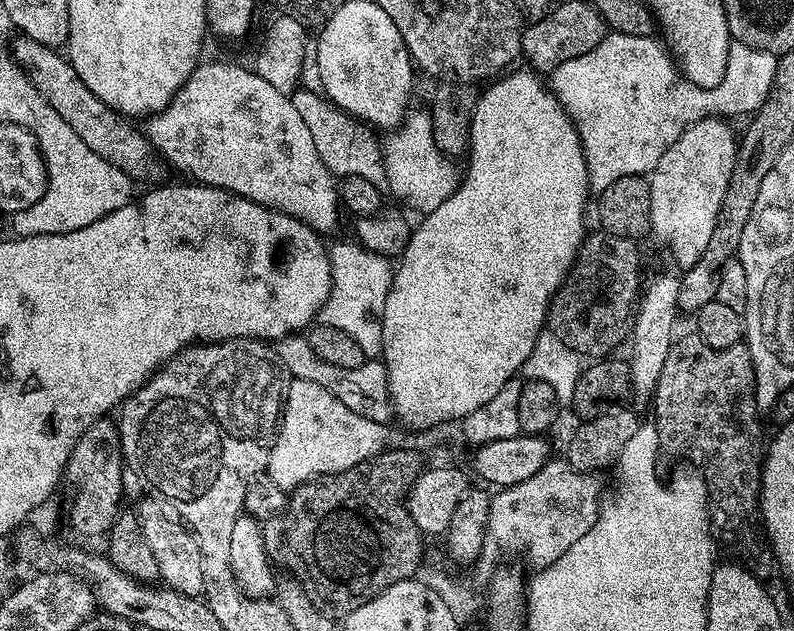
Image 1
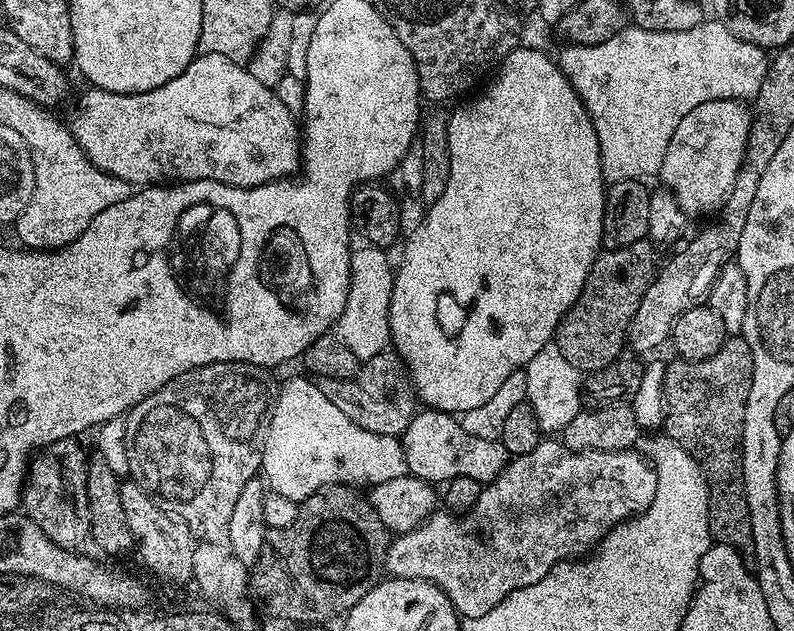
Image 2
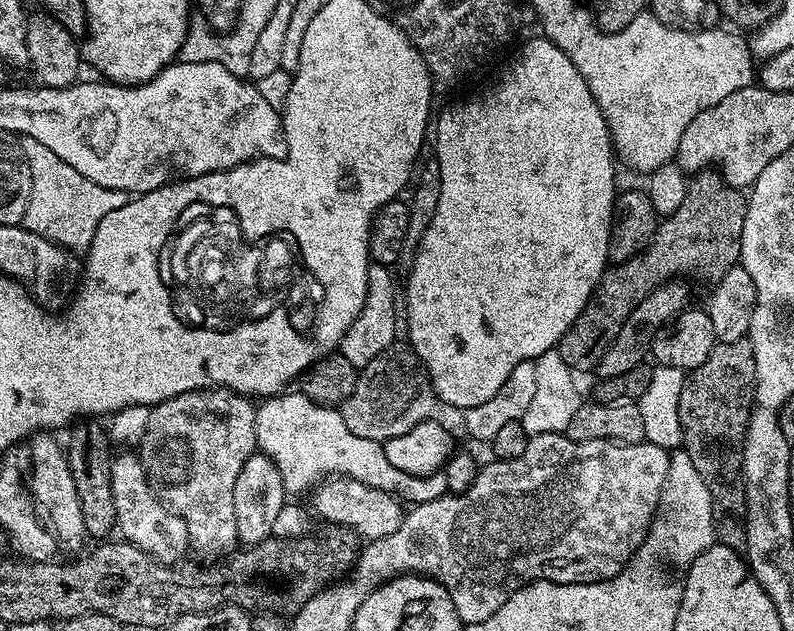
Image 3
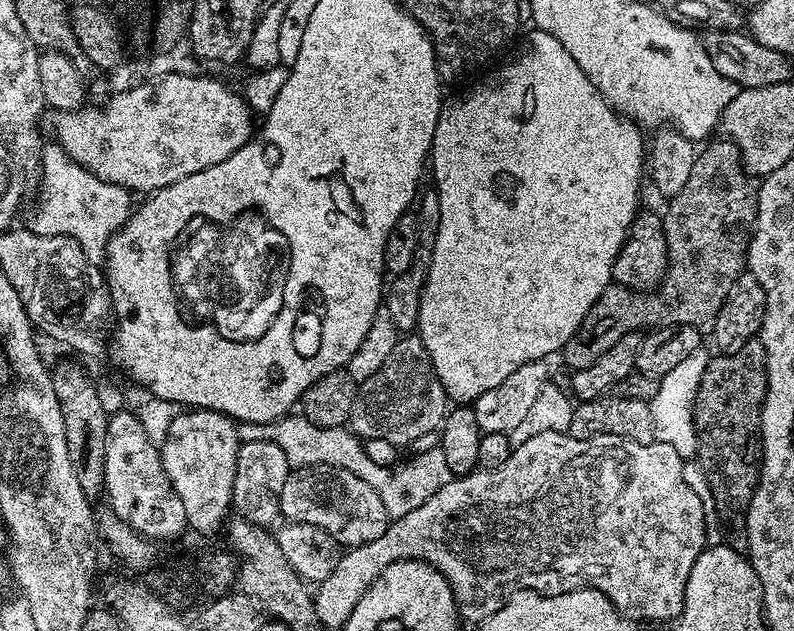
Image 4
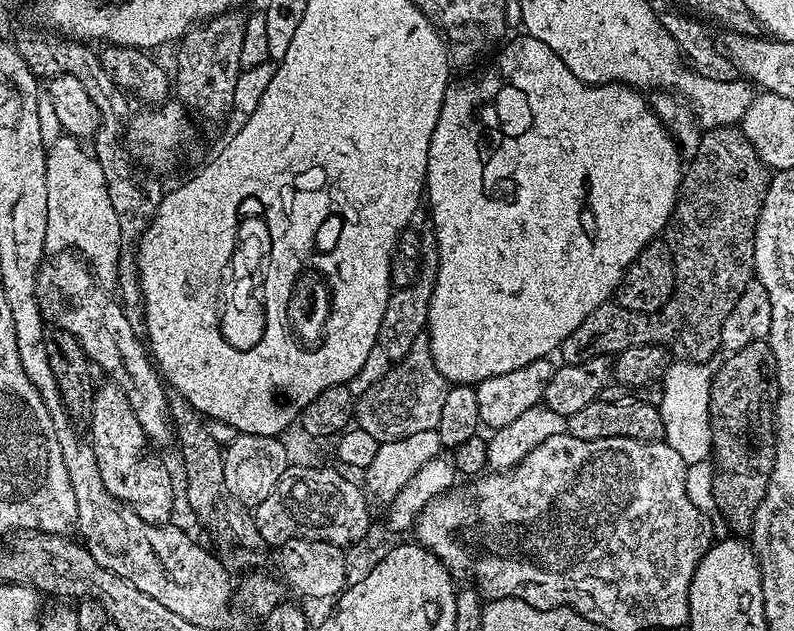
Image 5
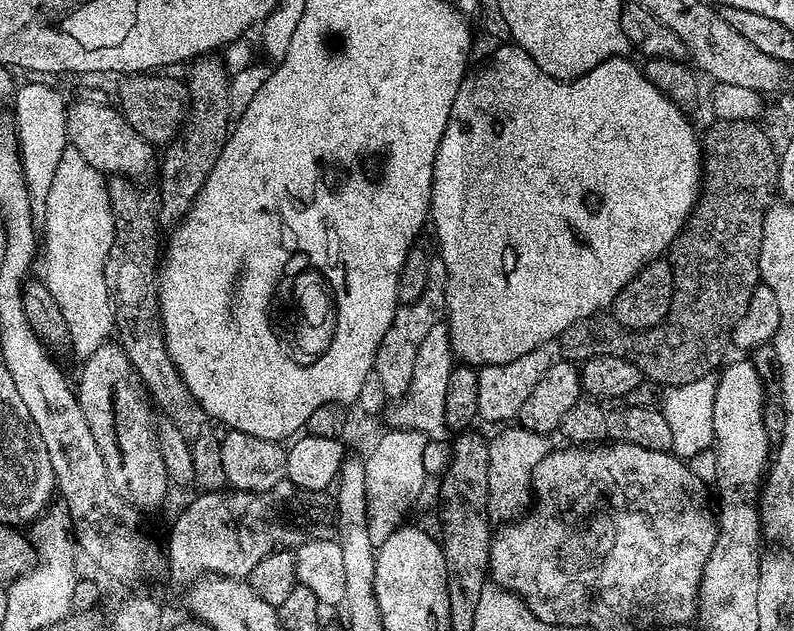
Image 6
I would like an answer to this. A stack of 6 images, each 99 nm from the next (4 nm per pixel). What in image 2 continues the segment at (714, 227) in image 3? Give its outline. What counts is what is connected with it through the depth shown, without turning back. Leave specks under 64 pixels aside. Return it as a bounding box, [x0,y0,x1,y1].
[554,238,658,374]

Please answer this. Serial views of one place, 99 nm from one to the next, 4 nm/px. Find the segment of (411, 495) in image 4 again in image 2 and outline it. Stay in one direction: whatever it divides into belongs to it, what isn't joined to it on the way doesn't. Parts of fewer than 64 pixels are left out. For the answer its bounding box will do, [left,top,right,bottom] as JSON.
[260,374,409,502]

